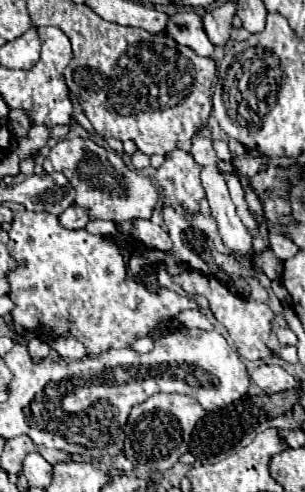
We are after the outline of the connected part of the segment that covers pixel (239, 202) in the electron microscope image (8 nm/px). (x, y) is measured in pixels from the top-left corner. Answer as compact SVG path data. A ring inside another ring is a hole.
M227 171L225 175L227 175L227 179L225 179L225 181L227 181L227 185L229 185L231 199L233 199L235 207L237 207L237 215L241 217L243 225L245 225L245 227L249 227L249 231L253 231L253 229L257 227L257 223L255 223L255 219L251 217L251 213L247 211L247 201L245 201L243 187L241 187L241 183L239 183L239 179L235 177L235 173L233 173L233 171Z

